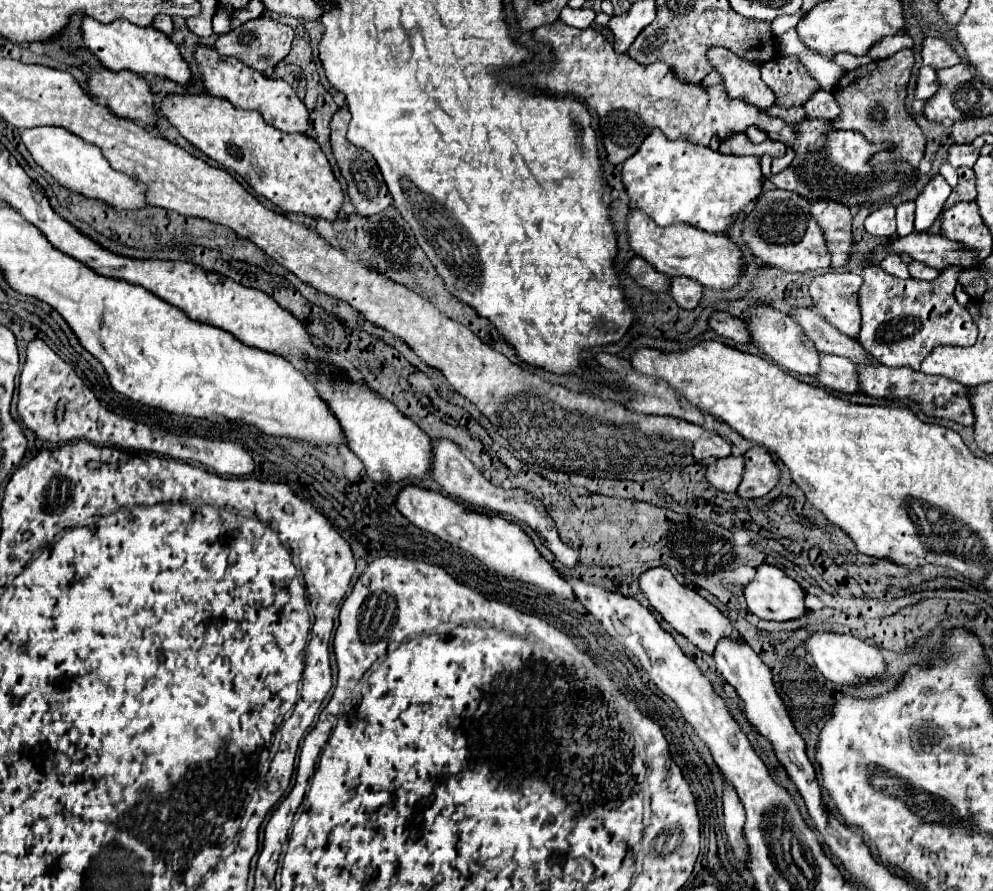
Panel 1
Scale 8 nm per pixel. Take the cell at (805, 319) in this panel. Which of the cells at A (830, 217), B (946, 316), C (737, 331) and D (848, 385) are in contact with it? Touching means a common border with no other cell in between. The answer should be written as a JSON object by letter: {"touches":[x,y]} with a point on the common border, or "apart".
{"A":"apart","B":{"touches":[864,347]},"C":"apart","D":{"touches":[839,355]}}

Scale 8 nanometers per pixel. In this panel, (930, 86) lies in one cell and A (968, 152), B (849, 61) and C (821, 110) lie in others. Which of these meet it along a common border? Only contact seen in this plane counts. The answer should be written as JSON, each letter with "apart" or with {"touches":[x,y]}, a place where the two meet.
{"A":"apart","B":"apart","C":"apart"}

